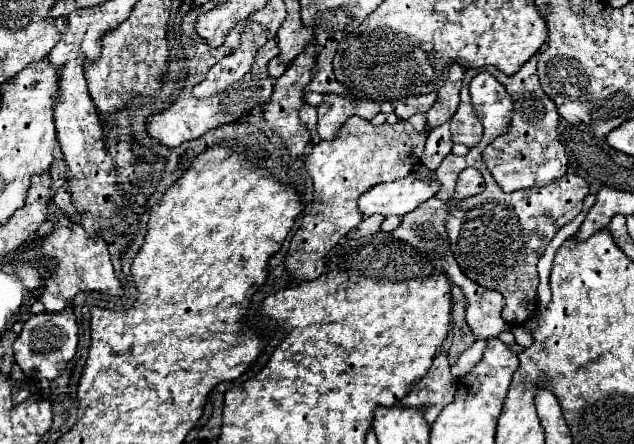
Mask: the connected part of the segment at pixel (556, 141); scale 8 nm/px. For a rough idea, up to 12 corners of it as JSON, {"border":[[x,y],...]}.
{"border":[[534,55],[516,75],[484,67],[516,99],[510,131],[484,149],[506,193],[568,169],[560,115]]}

